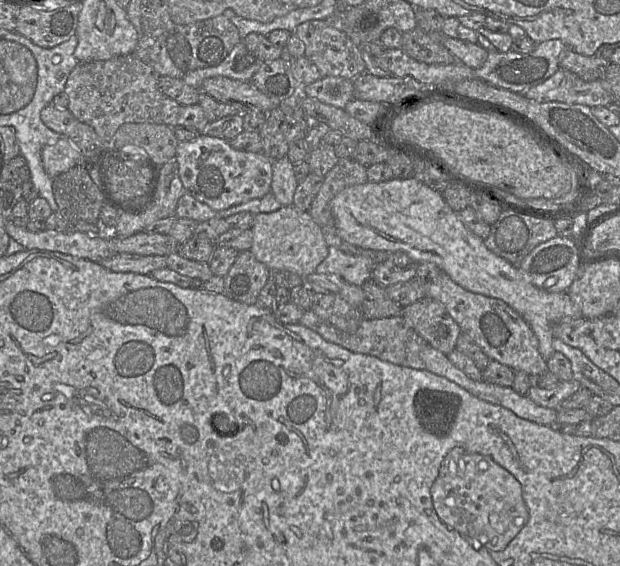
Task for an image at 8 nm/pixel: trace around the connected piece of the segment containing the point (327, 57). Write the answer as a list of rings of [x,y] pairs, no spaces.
[[[311,20],[300,24],[293,32],[304,44],[304,56],[319,70],[322,77],[336,76],[354,80],[366,72],[360,49],[345,32],[338,30],[325,20]]]

